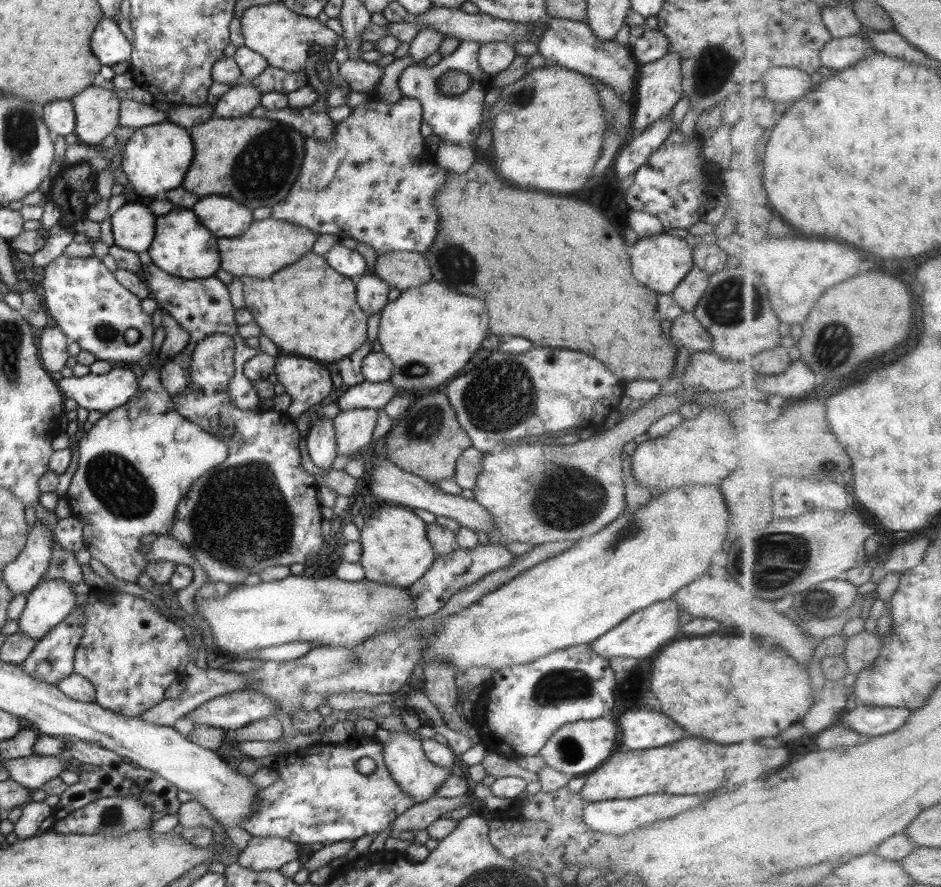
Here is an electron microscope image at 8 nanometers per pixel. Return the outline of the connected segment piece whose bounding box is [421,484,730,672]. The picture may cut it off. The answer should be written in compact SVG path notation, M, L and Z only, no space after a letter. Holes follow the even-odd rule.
M690 484L690 486L684 485L684 488L674 487L668 489L660 493L658 497L652 496L645 506L634 510L634 513L622 513L617 519L614 519L608 524L608 526L602 528L600 532L592 534L589 538L578 539L568 550L554 555L548 560L532 565L532 568L521 572L516 578L512 578L512 580L509 580L508 583L504 584L501 588L486 594L478 603L472 604L472 606L465 608L465 610L455 613L452 617L439 619L437 636L434 639L430 639L430 642L428 642L429 646L423 653L423 658L421 659L425 662L423 666L429 664L431 660L445 660L445 662L451 662L457 669L457 672L461 672L472 666L484 666L485 668L492 668L496 671L506 667L528 664L552 652L571 648L571 646L574 645L594 642L596 638L604 636L606 632L610 632L610 630L616 626L623 624L624 620L627 620L633 613L648 608L648 606L656 604L656 602L672 599L680 589L685 588L688 584L694 583L694 580L700 578L702 574L706 574L708 568L710 568L710 564L721 560L726 555L724 542L726 542L726 534L728 534L728 516L730 516L730 514L728 514L728 506L726 506L724 496L720 494L720 488L718 488L718 486ZM680 490L684 490L684 496L676 494L676 492L680 492Z

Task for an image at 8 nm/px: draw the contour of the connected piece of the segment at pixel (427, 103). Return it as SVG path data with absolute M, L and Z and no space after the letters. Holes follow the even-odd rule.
M460 41L455 51L442 57L442 60L439 60L436 65L420 67L418 64L412 64L405 68L399 76L398 86L402 96L418 100L423 110L423 122L430 125L432 134L440 137L446 143L473 146L482 131L480 123L482 113L486 112L485 96L492 85L489 83L491 76L484 72L478 64L478 49L480 49L480 43ZM448 70L458 70L458 72L468 74L474 84L456 96L440 92L438 82Z

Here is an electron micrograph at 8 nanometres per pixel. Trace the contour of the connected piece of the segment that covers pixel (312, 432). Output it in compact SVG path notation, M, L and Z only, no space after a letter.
M320 418L316 420L316 424L310 426L306 436L306 446L312 462L318 468L324 470L333 468L332 462L339 453L335 434L334 422L330 418Z

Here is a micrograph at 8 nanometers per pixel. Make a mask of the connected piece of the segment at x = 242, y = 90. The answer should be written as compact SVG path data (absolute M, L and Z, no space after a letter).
M249 83L230 88L215 105L214 116L224 119L247 117L260 105L261 98L262 92Z

